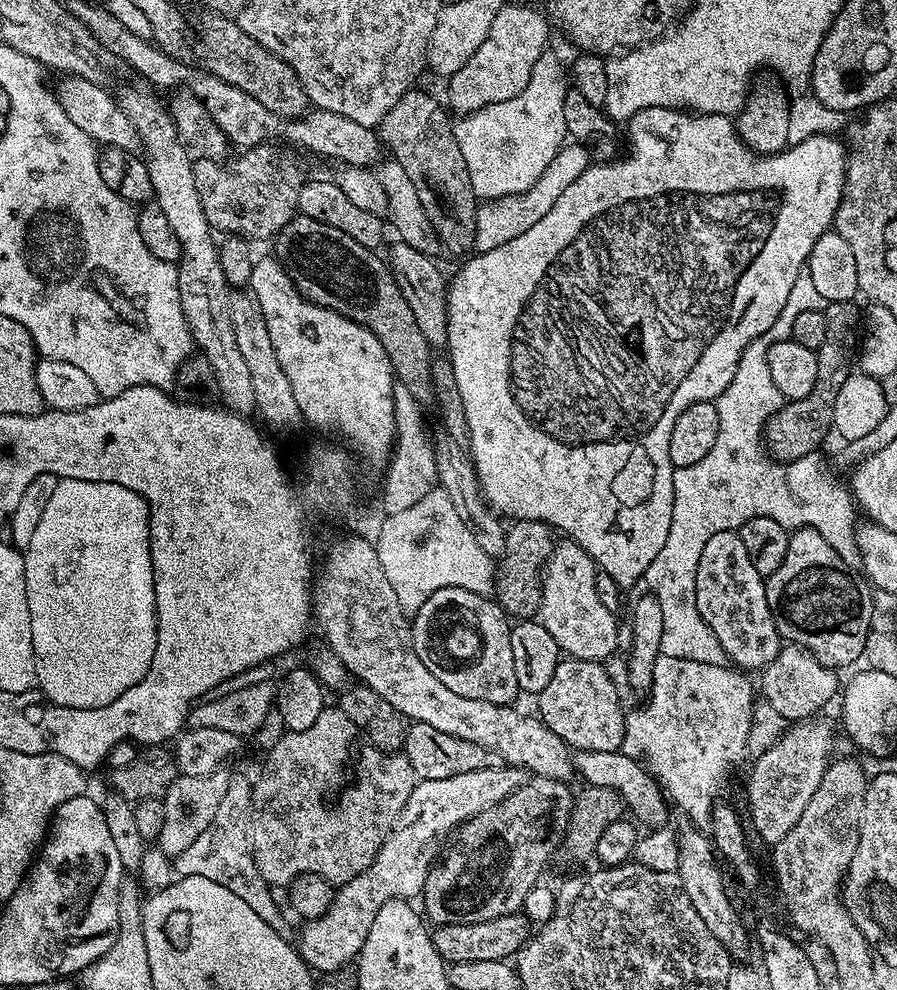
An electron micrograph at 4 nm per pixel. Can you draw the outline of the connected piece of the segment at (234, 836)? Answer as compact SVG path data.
M233 775L226 786L226 795L218 805L218 814L214 814L214 822L194 838L194 846L174 857L174 872L177 877L210 878L210 882L218 882L218 886L226 886L230 894L238 894L262 922L266 922L275 932L283 933L285 913L274 906L274 898L270 898L270 886L258 874L258 866L254 866L254 858L248 847L248 821L252 814L253 781L244 776Z

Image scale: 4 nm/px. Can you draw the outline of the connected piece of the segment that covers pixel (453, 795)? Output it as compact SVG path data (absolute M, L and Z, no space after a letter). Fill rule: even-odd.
M502 766L499 768L483 768L482 770L470 770L470 774L454 774L454 778L442 778L441 780L420 780L414 786L406 806L400 812L392 833L384 839L380 853L374 858L374 862L365 872L358 874L350 882L339 885L331 906L324 915L317 920L307 921L300 932L300 944L298 951L301 958L309 968L320 974L341 971L345 966L357 959L370 934L370 926L374 926L374 918L378 918L378 910L389 904L391 900L404 900L408 896L419 897L424 890L424 883L428 877L428 869L432 867L438 856L435 844L439 836L447 837L449 833L460 827L465 820L474 814L494 806L505 800L514 790L521 788L528 779L528 774L523 768Z

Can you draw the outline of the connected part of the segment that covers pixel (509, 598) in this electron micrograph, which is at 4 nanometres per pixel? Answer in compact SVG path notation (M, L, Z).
M517 520L507 525L505 552L499 556L494 572L494 599L509 617L517 621L533 619L542 598L542 573L554 547L553 529L543 520Z

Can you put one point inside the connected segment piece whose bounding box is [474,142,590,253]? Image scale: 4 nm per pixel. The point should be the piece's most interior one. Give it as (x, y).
(497, 221)

